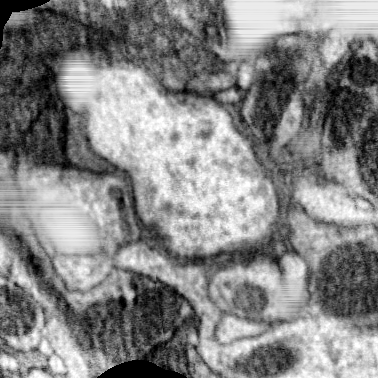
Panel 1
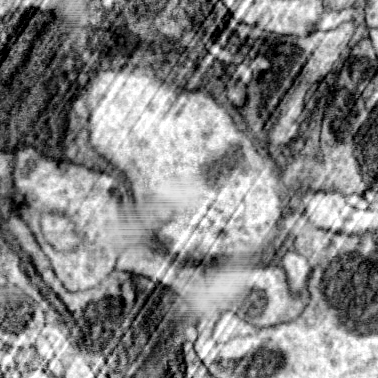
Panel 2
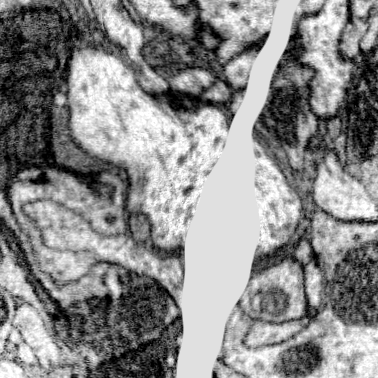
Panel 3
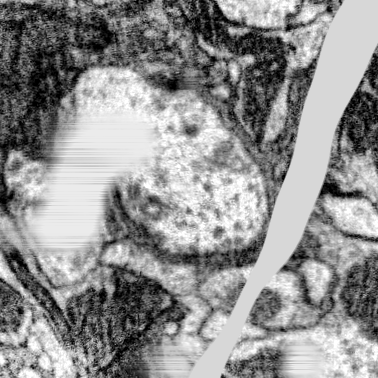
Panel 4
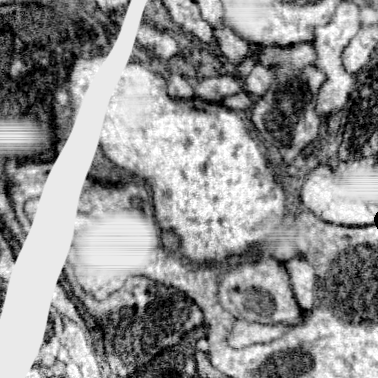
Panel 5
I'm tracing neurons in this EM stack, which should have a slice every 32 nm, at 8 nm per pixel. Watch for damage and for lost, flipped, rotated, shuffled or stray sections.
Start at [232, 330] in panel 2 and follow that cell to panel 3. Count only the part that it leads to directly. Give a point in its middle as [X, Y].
[260, 334]

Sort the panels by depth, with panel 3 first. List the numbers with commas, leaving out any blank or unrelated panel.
3, 5, 1, 4, 2

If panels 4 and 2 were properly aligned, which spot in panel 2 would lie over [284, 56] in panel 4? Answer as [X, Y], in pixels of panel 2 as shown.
[301, 61]

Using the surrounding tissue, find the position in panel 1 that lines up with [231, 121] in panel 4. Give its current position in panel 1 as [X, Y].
[241, 124]

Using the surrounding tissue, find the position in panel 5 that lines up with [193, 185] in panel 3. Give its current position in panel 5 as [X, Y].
[220, 194]

